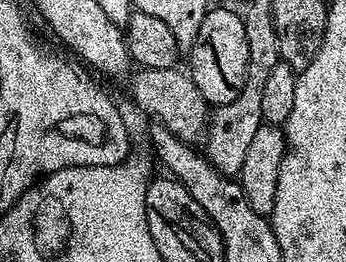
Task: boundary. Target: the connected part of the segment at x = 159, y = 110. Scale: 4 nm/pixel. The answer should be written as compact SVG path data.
M175 66L169 68L140 69L139 75L131 82L131 94L135 102L158 125L165 127L173 136L188 144L195 144L204 137L209 121L209 104L205 96L201 96L201 88L186 69L179 70Z

